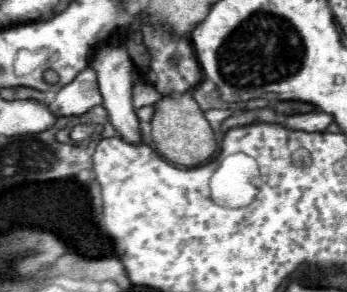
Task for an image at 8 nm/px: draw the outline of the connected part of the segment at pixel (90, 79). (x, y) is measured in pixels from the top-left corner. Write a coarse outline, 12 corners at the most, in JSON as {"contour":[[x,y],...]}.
{"contour":[[91,66],[49,104],[55,116],[81,116],[101,104]]}

